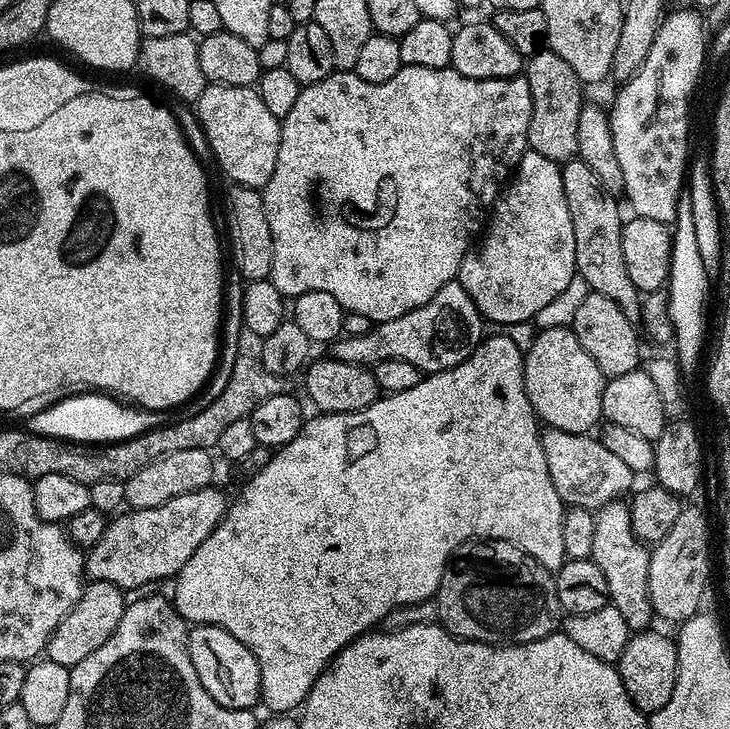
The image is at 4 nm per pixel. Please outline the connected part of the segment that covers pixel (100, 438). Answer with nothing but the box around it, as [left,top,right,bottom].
[26,392,161,443]

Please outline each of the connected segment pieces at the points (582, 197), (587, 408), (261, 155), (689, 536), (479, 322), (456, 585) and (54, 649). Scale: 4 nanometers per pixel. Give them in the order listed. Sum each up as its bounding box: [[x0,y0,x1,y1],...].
[[562,159,642,322],[524,327,606,433],[194,84,281,189],[648,504,714,622],[330,279,486,374],[434,542,562,644],[47,578,126,670]]

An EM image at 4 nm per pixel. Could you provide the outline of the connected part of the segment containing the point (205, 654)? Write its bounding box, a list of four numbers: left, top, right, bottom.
[188,624,261,709]

